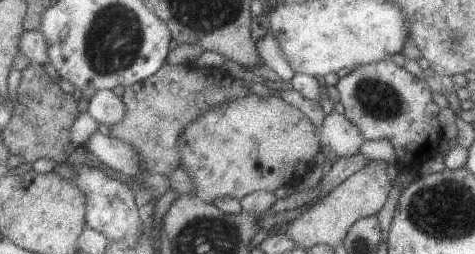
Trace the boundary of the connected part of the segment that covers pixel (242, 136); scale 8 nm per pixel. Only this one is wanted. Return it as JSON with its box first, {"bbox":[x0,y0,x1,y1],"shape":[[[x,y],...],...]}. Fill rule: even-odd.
{"bbox":[175,94,320,203],"shape":[[[248,94],[237,99],[227,99],[222,105],[214,106],[196,116],[192,122],[184,126],[175,148],[178,148],[179,166],[188,173],[191,181],[192,194],[206,200],[207,203],[223,197],[240,201],[252,191],[272,192],[294,180],[296,176],[302,176],[302,166],[308,166],[312,156],[320,153],[318,130],[306,116],[281,100],[277,94]]]}

